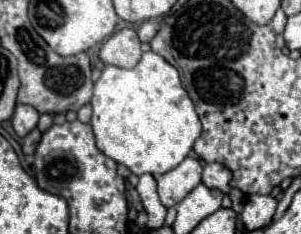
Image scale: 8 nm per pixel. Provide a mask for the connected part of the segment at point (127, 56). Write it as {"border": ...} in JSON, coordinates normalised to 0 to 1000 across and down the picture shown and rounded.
{"border":[[[405,120],[346,171],[332,205],[332,256],[346,274],[379,274],[399,291],[439,291],[465,256],[465,171],[445,120]]]}

